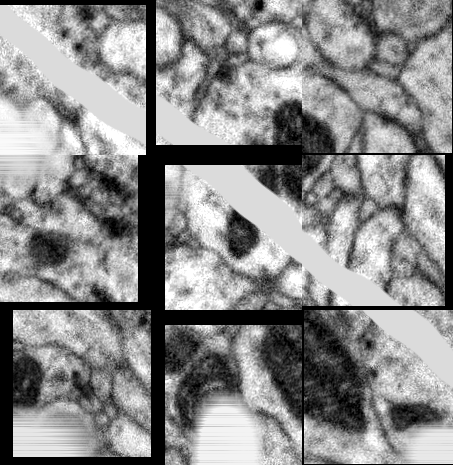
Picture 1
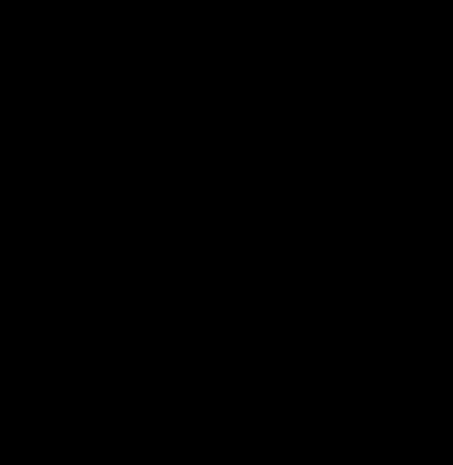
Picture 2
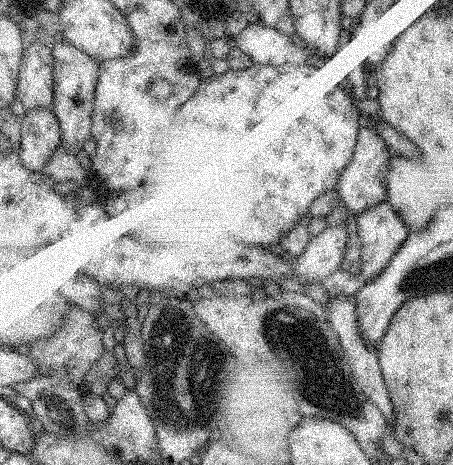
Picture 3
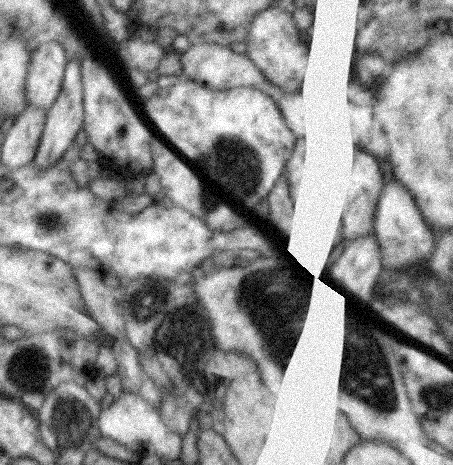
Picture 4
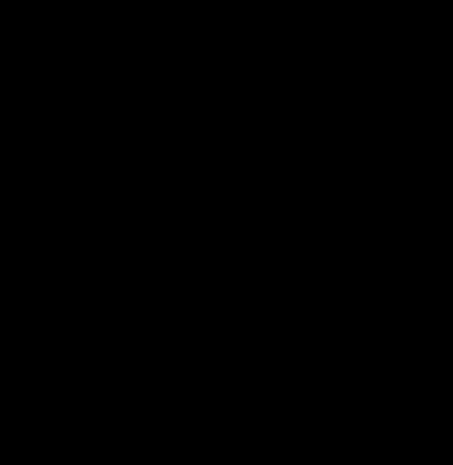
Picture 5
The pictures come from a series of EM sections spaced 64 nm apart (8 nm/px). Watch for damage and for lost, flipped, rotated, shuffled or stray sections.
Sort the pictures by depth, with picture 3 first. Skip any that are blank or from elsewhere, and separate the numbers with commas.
3, 4, 1

